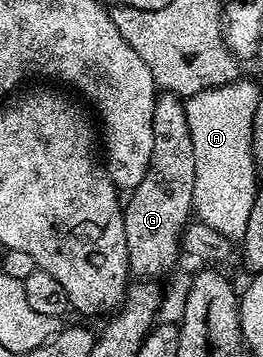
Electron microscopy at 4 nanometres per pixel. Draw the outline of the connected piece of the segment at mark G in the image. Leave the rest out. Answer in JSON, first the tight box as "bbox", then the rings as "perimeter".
{"bbox":[122,93,195,281],"perimeter":[[[162,93],[155,98],[152,113],[152,161],[144,181],[129,192],[122,208],[124,241],[128,249],[130,275],[142,281],[158,281],[178,263],[182,235],[191,222],[195,158],[189,133],[185,102],[179,96]]]}

